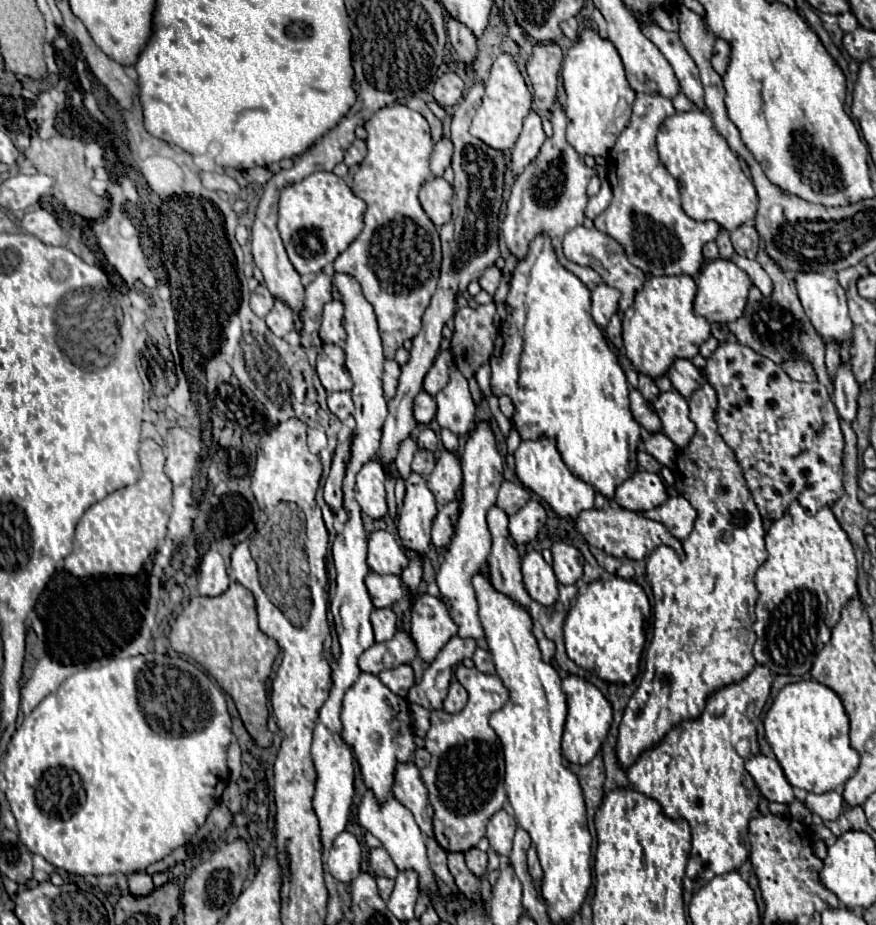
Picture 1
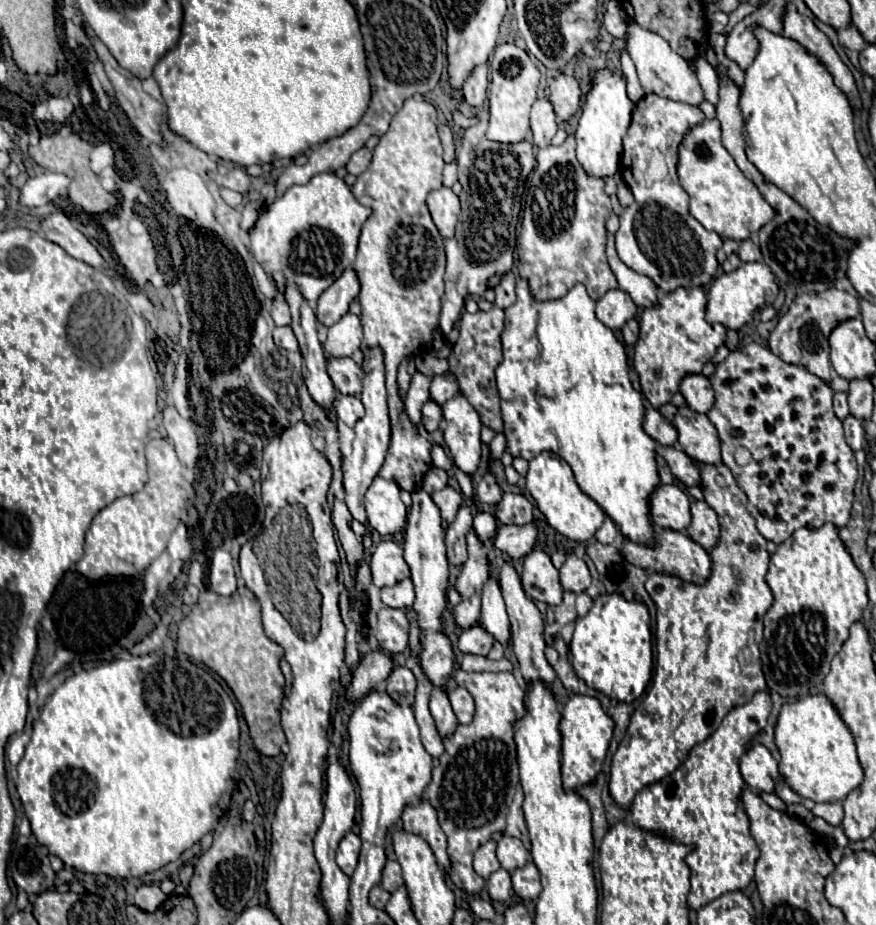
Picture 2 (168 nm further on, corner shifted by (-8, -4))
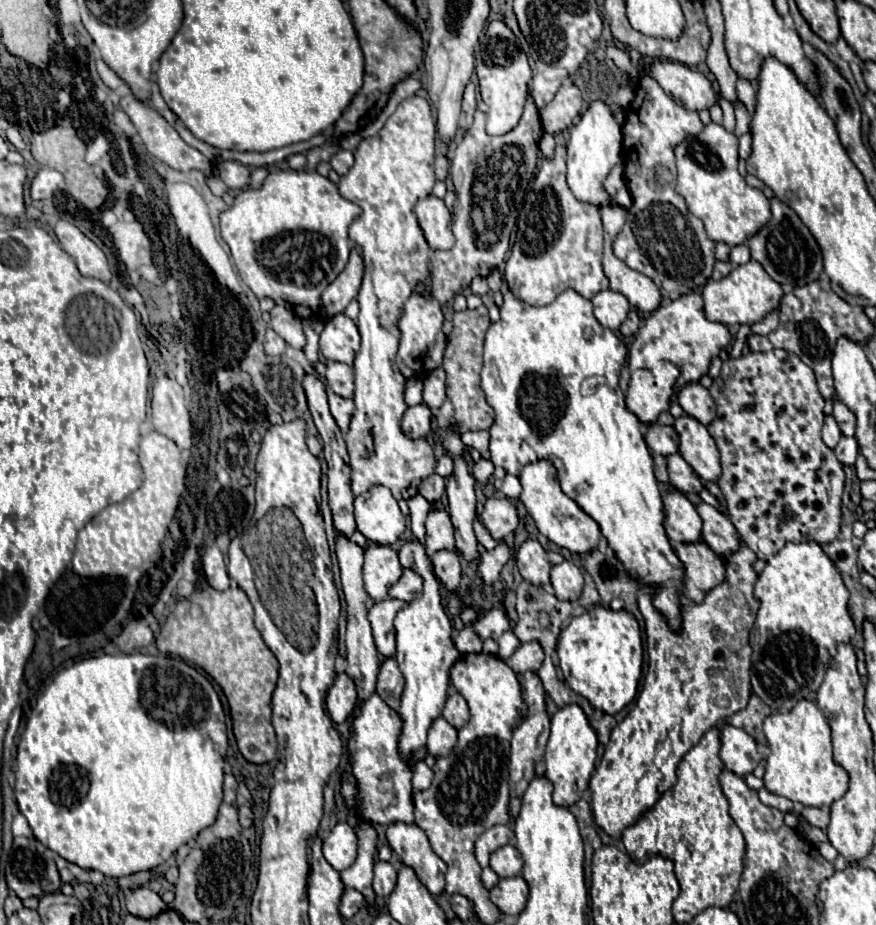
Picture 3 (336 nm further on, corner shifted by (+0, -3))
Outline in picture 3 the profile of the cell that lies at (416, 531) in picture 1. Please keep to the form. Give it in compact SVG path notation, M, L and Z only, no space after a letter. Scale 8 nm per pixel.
M406 542L400 550L400 564L404 568L412 568L424 578L424 592L422 598L412 600L408 608L400 610L396 616L396 662L400 666L400 672L404 674L404 692L402 692L402 704L398 708L398 714L402 718L402 734L398 738L398 752L410 760L412 764L424 760L428 756L426 750L426 736L434 720L442 714L446 692L450 684L450 668L460 658L460 652L456 650L452 642L452 626L446 616L442 598L440 598L440 584L432 572L430 558L426 556L426 548L420 542Z

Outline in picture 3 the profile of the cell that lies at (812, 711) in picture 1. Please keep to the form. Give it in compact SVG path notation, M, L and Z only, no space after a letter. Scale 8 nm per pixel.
M800 700L790 712L776 712L764 720L764 736L770 756L766 758L764 788L800 806L830 806L848 790L848 774L832 760L830 726L820 708L810 700Z

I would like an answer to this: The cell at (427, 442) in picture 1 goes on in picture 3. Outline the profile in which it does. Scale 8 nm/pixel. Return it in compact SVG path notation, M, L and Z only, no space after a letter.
M442 456L438 462L436 462L436 474L440 474L442 478L448 478L454 470L454 460L450 456Z

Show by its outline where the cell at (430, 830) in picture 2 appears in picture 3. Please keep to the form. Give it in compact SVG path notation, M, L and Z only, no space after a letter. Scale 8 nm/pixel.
M396 822L388 826L386 838L392 850L398 854L400 862L414 870L418 880L428 888L432 896L440 896L444 892L446 864L432 850L426 832L416 824Z

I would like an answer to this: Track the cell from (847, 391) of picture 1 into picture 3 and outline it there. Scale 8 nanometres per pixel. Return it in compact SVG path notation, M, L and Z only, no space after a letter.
M842 436L838 446L834 448L836 452L836 458L840 460L840 464L846 464L846 466L854 466L856 462L856 456L858 456L858 444L854 438L848 438L848 436Z

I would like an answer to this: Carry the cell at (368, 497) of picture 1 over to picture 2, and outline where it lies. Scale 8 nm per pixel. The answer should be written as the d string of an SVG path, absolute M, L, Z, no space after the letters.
M376 475L366 491L366 515L370 527L380 535L402 531L406 525L406 507L400 501L400 487Z

